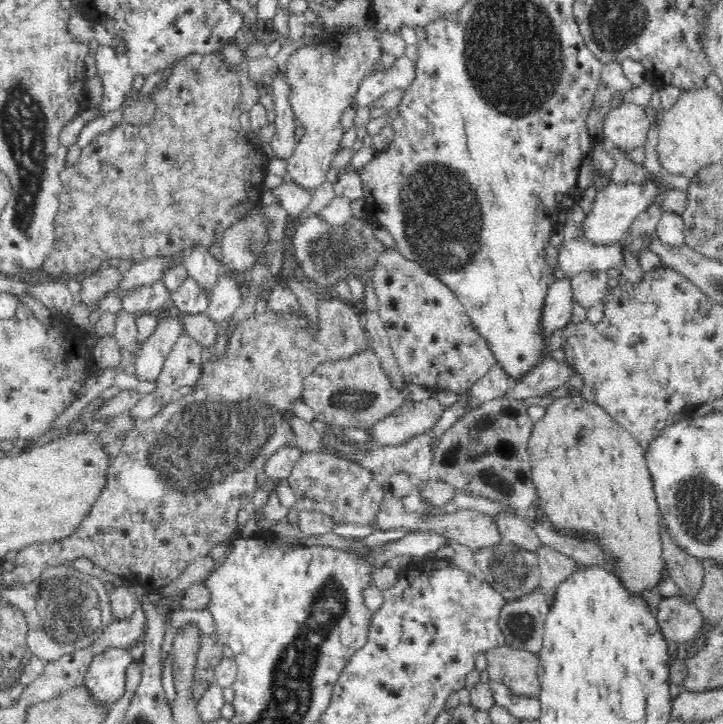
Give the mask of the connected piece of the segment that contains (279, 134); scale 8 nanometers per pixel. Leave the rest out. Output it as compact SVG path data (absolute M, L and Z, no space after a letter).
M281 69L273 70L269 78L271 84L270 93L276 111L276 133L272 136L269 144L274 152L274 158L280 162L288 162L296 150L299 138L296 137L296 118L292 112L290 103L287 102L289 88L285 86L281 78Z

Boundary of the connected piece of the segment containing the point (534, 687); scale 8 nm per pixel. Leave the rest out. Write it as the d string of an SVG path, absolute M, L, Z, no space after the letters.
M502 645L486 651L490 681L504 682L517 695L537 696L541 689L537 679L537 653Z

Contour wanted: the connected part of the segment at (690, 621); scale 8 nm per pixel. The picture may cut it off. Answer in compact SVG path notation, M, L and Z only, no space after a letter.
M684 596L659 598L653 610L664 638L673 647L688 646L703 626L699 610Z

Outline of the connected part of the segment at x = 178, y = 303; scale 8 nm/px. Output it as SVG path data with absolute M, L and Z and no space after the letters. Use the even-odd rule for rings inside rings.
M188 275L180 284L176 292L170 296L169 309L179 315L201 315L207 312L209 306L208 290L201 288L200 284Z

